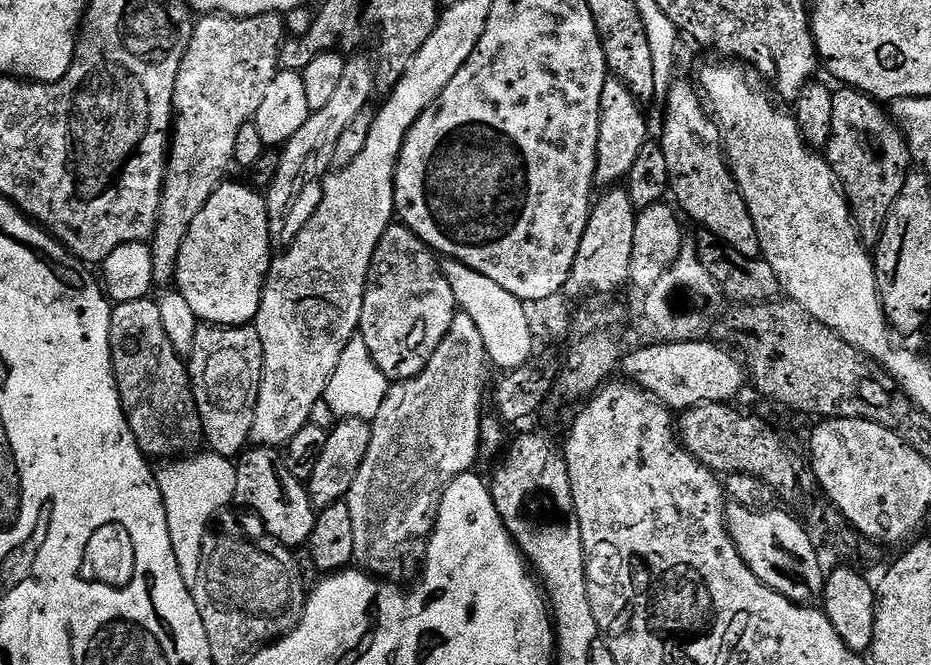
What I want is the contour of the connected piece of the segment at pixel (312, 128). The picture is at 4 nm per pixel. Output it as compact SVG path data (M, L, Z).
M352 54L345 59L342 70L342 82L338 85L336 92L329 105L322 110L311 113L308 121L283 145L278 156L276 165L276 177L266 188L266 199L268 202L268 230L273 237L280 238L284 232L284 223L288 220L288 211L292 203L300 196L300 191L307 186L311 180L319 181L332 168L334 158L334 146L338 146L338 138L342 138L342 132L358 114L362 114L364 108L373 102L372 91L378 88L378 72L374 67L374 60L364 54Z

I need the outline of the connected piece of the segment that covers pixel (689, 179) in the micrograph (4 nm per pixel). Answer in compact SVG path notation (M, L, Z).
M673 79L666 97L668 105L664 108L664 133L658 136L658 142L666 154L666 167L670 169L668 186L671 195L676 195L675 203L679 211L684 212L692 220L697 220L699 227L706 232L713 232L724 245L733 248L746 257L760 256L758 234L754 230L754 218L750 218L750 210L740 193L732 170L728 166L728 158L724 155L724 137L720 135L720 125L710 115L697 85L688 80Z

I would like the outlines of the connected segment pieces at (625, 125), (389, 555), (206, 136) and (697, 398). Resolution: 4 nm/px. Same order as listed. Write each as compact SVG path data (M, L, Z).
M609 78L602 86L602 106L598 126L598 166L596 182L600 186L616 186L627 181L630 170L638 159L642 146L649 143L648 120L639 100L626 90L621 80Z
M457 311L454 322L442 338L438 350L430 358L428 365L418 374L409 380L402 380L393 383L388 389L386 398L382 402L382 410L370 422L372 433L370 434L370 450L366 450L366 458L358 470L358 478L354 478L354 486L350 486L346 497L346 503L350 506L350 522L354 525L354 564L357 569L363 570L385 582L411 581L418 572L418 558L423 557L428 543L428 537L432 535L436 525L436 515L440 509L440 503L444 492L463 472L471 472L480 460L480 418L484 404L484 379L490 371L490 363L486 346L483 345L481 331L474 324L474 319L468 317L463 311Z
M204 14L195 21L190 46L182 58L178 72L178 82L174 86L172 115L174 123L170 133L170 147L164 170L164 193L160 199L160 217L156 232L150 241L153 256L153 282L156 286L171 285L176 279L178 254L182 254L182 242L198 210L215 194L216 189L225 183L228 167L234 164L234 141L238 130L246 126L258 114L258 106L266 99L266 89L274 82L276 73L281 71L280 52L284 49L285 17L271 16L226 16Z
M701 338L699 340L677 340L675 342L655 342L656 344L652 344L649 348L640 348L637 352L632 352L623 357L621 359L618 368L622 373L624 371L623 379L625 381L631 382L635 387L640 388L644 392L647 392L649 396L652 397L653 400L660 401L661 404L664 405L665 408L671 410L673 413L679 414L684 411L686 408L693 408L694 406L698 406L699 404L728 404L732 402L732 399L735 398L736 395L739 394L740 391L743 390L744 384L746 388L746 369L741 363L739 359L727 347L719 348L716 344L711 344L711 339Z

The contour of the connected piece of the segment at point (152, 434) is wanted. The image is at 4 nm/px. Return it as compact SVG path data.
M155 299L122 301L113 307L110 318L110 354L128 425L145 456L156 462L164 462L169 458L188 458L199 453L205 443L204 427L192 393L192 379L188 376L185 357L174 350L170 337L162 326L162 310Z

